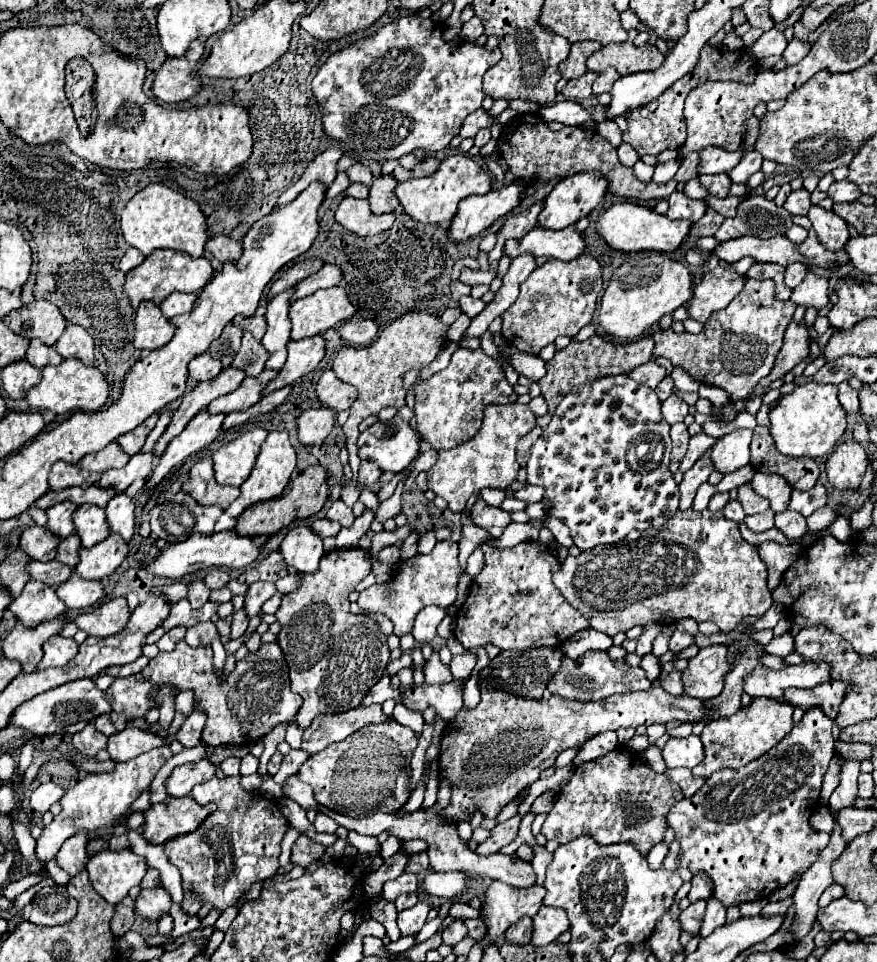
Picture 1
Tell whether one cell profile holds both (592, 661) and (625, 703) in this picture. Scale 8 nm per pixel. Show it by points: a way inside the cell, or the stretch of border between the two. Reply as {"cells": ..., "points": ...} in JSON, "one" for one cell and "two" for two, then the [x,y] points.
{"cells":"two","points":[[553,695],[572,701],[597,701],[608,698],[613,694],[645,691],[651,688],[652,683]]}

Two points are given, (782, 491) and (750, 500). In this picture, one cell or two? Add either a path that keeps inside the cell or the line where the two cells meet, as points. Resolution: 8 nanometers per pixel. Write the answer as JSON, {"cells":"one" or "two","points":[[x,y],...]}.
{"cells":"two","points":[[750,483],[757,494],[769,500],[770,509]]}

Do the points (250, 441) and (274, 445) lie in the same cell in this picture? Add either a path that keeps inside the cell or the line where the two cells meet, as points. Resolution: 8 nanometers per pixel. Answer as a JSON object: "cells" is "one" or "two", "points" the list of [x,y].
{"cells":"two","points":[[240,487],[251,475],[251,470],[255,466],[257,456],[261,451],[263,442],[267,439],[268,433]]}

